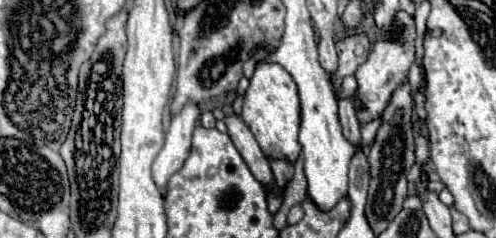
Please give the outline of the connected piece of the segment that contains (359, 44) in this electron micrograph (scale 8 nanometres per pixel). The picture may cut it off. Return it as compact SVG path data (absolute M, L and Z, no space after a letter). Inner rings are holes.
M354 32L354 34L348 34L346 38L338 40L336 50L338 50L338 70L332 80L338 88L342 84L342 78L354 74L356 68L368 58L370 40L368 40L366 32Z

